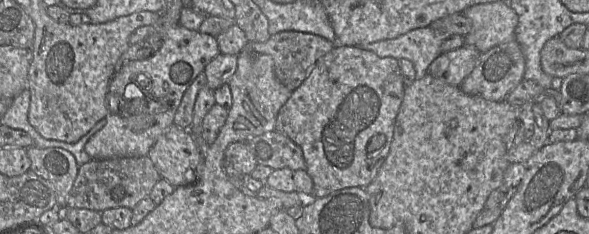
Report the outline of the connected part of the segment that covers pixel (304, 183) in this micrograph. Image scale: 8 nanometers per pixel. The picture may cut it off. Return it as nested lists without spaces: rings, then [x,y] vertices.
[[[273,170],[265,184],[276,190],[298,193],[303,205],[313,203],[317,199],[313,195],[313,181],[306,170]]]

